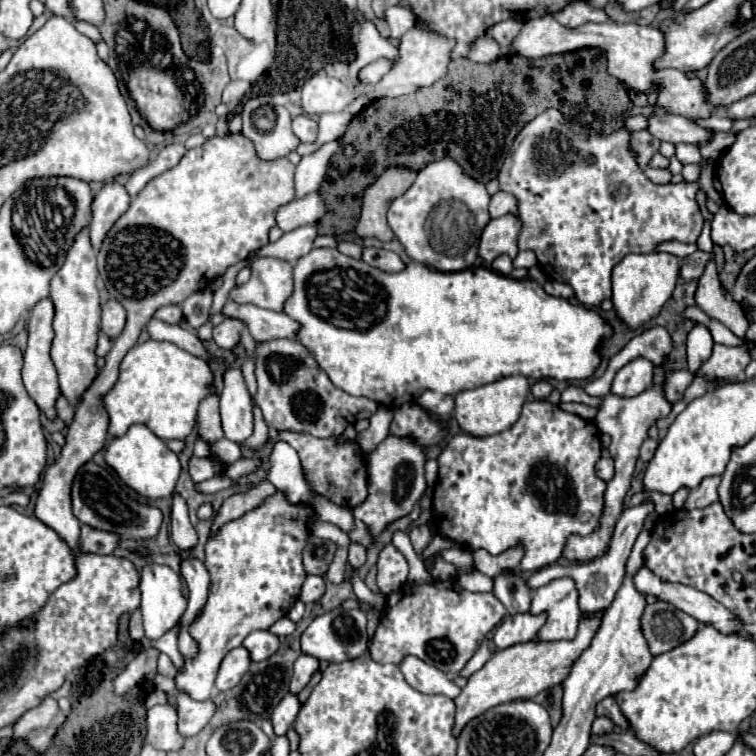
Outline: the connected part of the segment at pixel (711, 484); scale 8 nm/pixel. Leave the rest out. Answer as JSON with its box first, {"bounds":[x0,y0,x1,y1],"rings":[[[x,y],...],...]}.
{"bounds":[681,476,721,510],"rings":[[[719,476],[703,478],[703,480],[701,480],[701,484],[689,492],[689,498],[685,500],[685,504],[683,504],[683,508],[681,508],[681,510],[705,508],[705,506],[709,506],[709,504],[717,502],[717,500],[719,500],[719,494],[717,494],[719,482],[721,482],[721,478],[719,478]]]}

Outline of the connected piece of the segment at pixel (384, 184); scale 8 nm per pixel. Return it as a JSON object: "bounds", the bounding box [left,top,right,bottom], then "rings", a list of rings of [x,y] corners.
{"bounds":[355,168,415,242],"rings":[[[387,168],[383,176],[377,178],[373,186],[365,190],[363,210],[359,224],[355,228],[361,238],[377,238],[383,242],[391,242],[395,238],[393,230],[387,224],[387,208],[393,198],[399,198],[413,184],[415,172],[407,168]]]}

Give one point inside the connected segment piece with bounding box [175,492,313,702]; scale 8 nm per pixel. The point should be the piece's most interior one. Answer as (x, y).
(255, 564)

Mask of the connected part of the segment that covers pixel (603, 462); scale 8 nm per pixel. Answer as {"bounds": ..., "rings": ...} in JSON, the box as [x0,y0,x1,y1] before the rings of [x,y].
{"bounds":[595,458,613,480],"rings":[[[601,458],[597,464],[595,464],[595,472],[601,480],[609,480],[613,478],[613,460],[611,458]]]}

